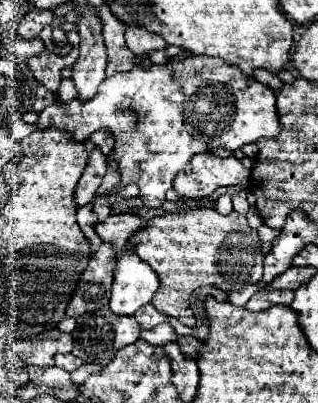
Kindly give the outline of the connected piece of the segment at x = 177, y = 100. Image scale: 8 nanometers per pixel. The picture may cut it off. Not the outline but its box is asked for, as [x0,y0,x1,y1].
[36,55,282,209]

